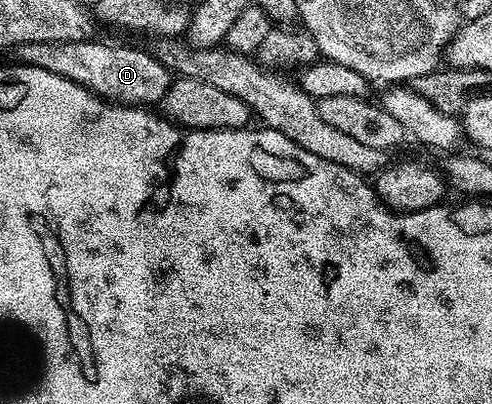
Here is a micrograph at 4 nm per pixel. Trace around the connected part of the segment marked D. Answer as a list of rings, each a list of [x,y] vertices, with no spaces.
[[[93,38],[80,41],[64,41],[63,43],[25,43],[16,49],[21,62],[27,67],[48,69],[48,73],[56,73],[60,77],[68,77],[68,81],[76,81],[76,85],[87,87],[93,95],[98,95],[115,105],[151,105],[161,102],[164,93],[172,82],[172,72],[149,50],[141,51],[138,47],[117,47],[114,43],[94,43]]]

